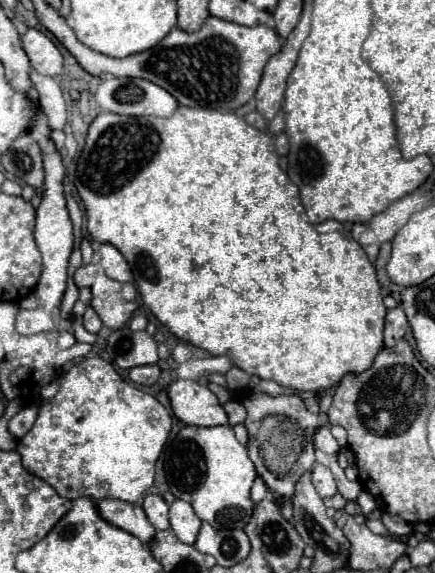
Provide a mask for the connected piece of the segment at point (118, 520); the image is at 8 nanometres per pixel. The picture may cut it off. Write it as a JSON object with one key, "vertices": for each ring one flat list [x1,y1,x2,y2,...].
{"vertices":[[100,499,100,501,96,501,96,507,98,507,100,517,104,521,108,521,110,525,132,533,142,543,148,543,152,539,154,527,146,519,146,513,140,507,140,503,126,503,126,501,118,501,118,499]]}

